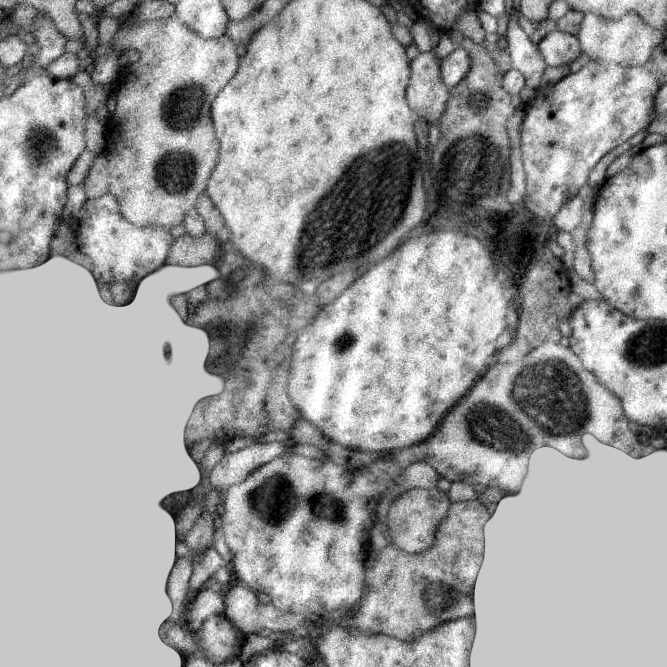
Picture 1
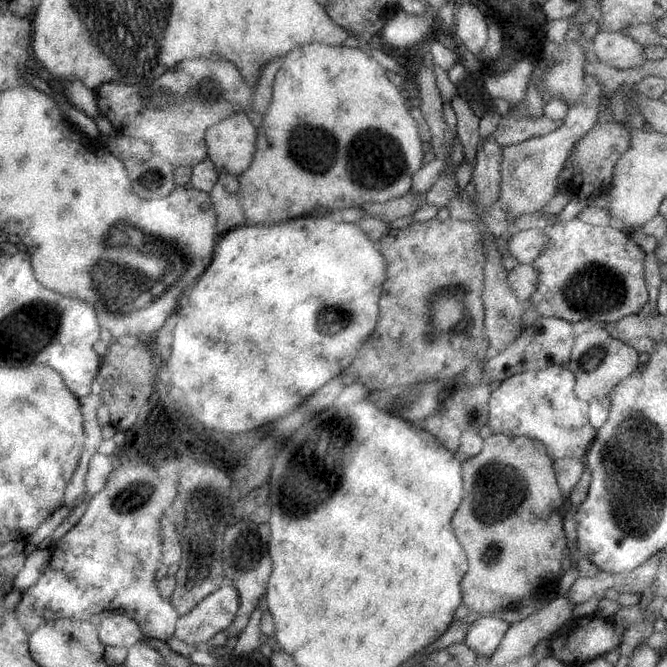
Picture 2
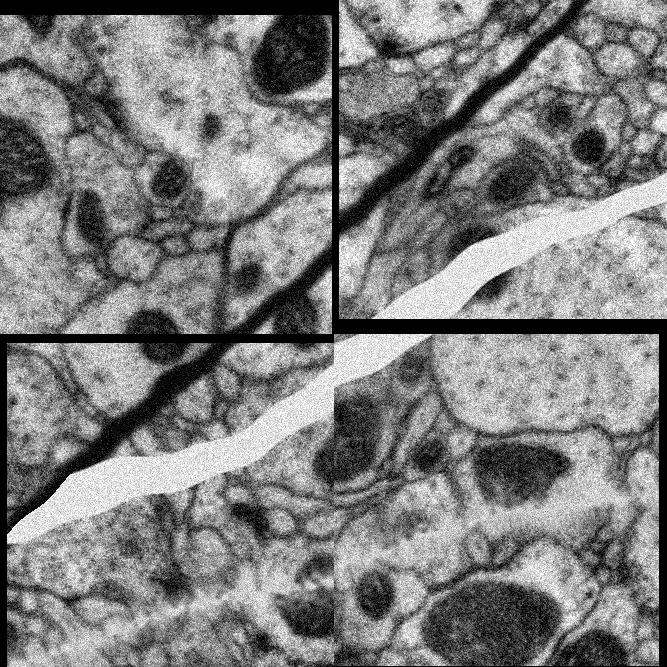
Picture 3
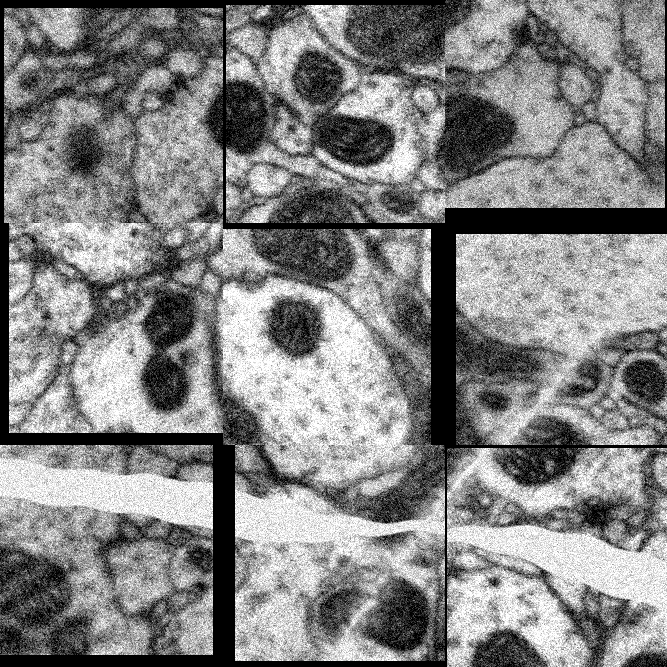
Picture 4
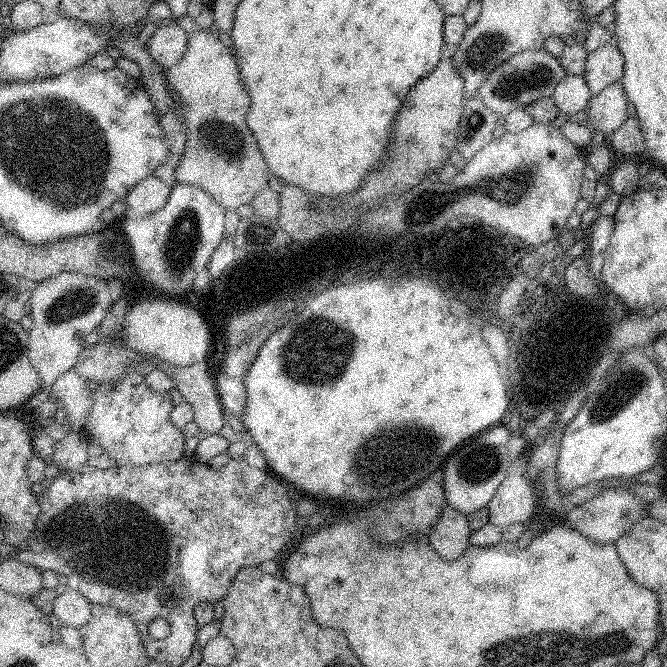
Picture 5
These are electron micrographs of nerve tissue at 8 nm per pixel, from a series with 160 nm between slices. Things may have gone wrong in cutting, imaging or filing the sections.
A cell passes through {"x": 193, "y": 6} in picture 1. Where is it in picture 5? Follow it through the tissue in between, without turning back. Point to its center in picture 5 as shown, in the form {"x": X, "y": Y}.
{"x": 169, "y": 45}

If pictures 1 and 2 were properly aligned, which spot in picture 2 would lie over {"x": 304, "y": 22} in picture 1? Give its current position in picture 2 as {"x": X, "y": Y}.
{"x": 380, "y": 643}

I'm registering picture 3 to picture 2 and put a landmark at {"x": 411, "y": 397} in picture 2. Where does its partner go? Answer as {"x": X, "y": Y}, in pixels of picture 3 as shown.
{"x": 403, "y": 408}

